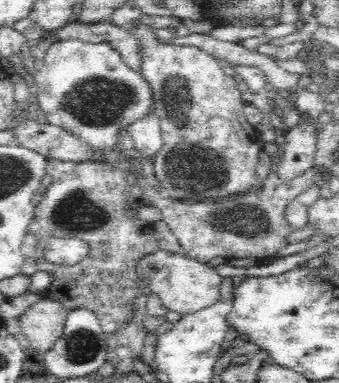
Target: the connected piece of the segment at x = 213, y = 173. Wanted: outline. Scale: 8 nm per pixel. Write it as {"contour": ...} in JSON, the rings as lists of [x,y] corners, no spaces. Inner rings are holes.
{"contour":[[[138,20],[124,23],[123,30],[136,39],[140,73],[152,87],[153,113],[157,116],[163,140],[162,148],[154,158],[154,174],[166,196],[186,204],[220,202],[222,198],[248,194],[257,186],[256,166],[264,140],[256,128],[245,119],[243,110],[247,96],[238,90],[237,77],[222,63],[195,46],[166,43],[156,35],[156,29]]]}

